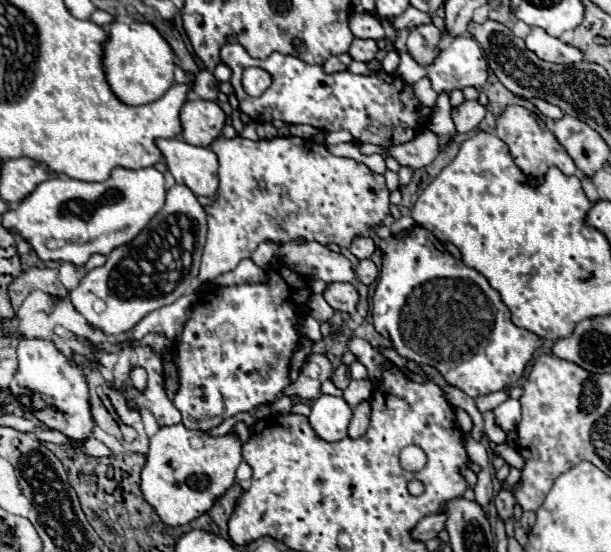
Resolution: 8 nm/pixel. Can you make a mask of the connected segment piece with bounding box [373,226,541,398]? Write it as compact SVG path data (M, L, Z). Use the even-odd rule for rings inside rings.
M421 226L401 230L385 248L383 268L373 294L373 324L381 336L393 342L393 348L401 356L437 368L449 384L461 388L471 398L503 390L517 382L533 352L541 346L537 334L517 328L511 322L509 308L501 302L499 292L489 286L485 276L449 254L447 248Z

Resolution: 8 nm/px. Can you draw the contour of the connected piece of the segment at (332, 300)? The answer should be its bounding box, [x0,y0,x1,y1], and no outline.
[323,284,359,314]

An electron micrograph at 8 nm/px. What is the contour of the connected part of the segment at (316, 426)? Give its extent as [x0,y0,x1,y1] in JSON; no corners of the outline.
[309,396,351,442]

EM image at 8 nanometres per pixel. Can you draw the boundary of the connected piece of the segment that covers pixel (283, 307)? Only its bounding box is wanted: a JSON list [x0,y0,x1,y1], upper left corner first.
[173,264,311,432]

